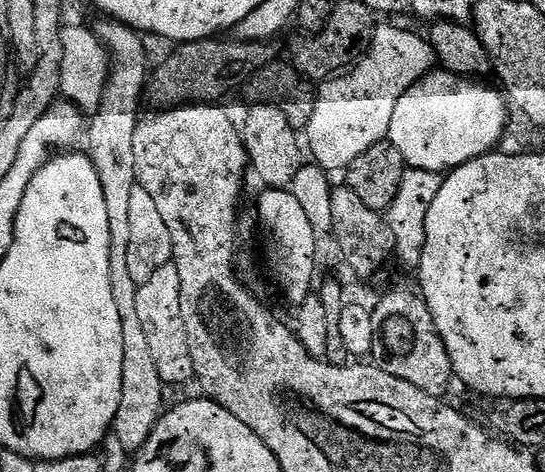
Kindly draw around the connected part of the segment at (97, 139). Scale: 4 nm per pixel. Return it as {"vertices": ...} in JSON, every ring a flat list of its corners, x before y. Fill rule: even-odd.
{"vertices":[[100,19,94,25,94,32,108,51,110,72,102,103,91,114,86,125,86,155,94,163,94,171,98,173,98,183,102,185,102,195,106,199,106,219,110,219,110,291,114,291,118,319,122,319,122,403,118,403,118,415,111,432,114,437,116,433,117,443,128,455,135,455,140,452,146,439,150,439,150,431,154,431,166,409,166,386,158,375,150,342,146,340,146,331,142,331,142,323,138,320,138,287,126,264,130,248,130,198,138,184,134,167,134,131,141,116,140,97,142,101,150,80,150,64,148,53,144,50,145,38,128,25,121,21]]}

